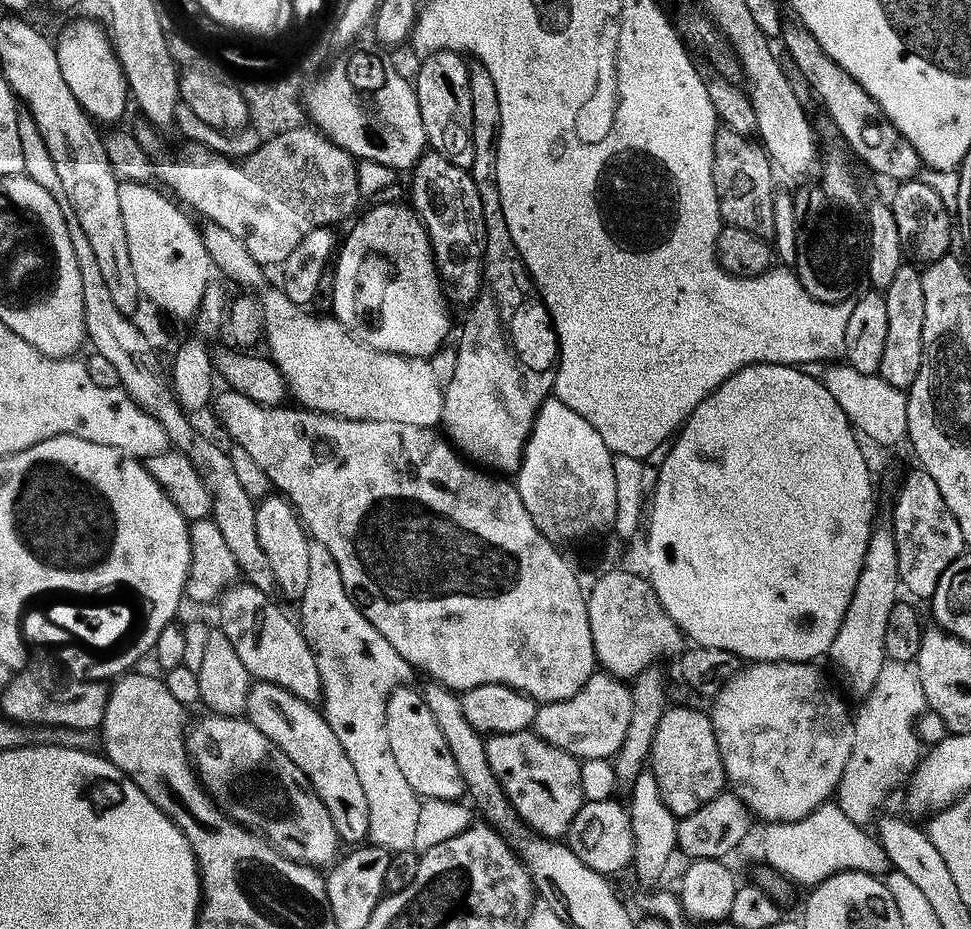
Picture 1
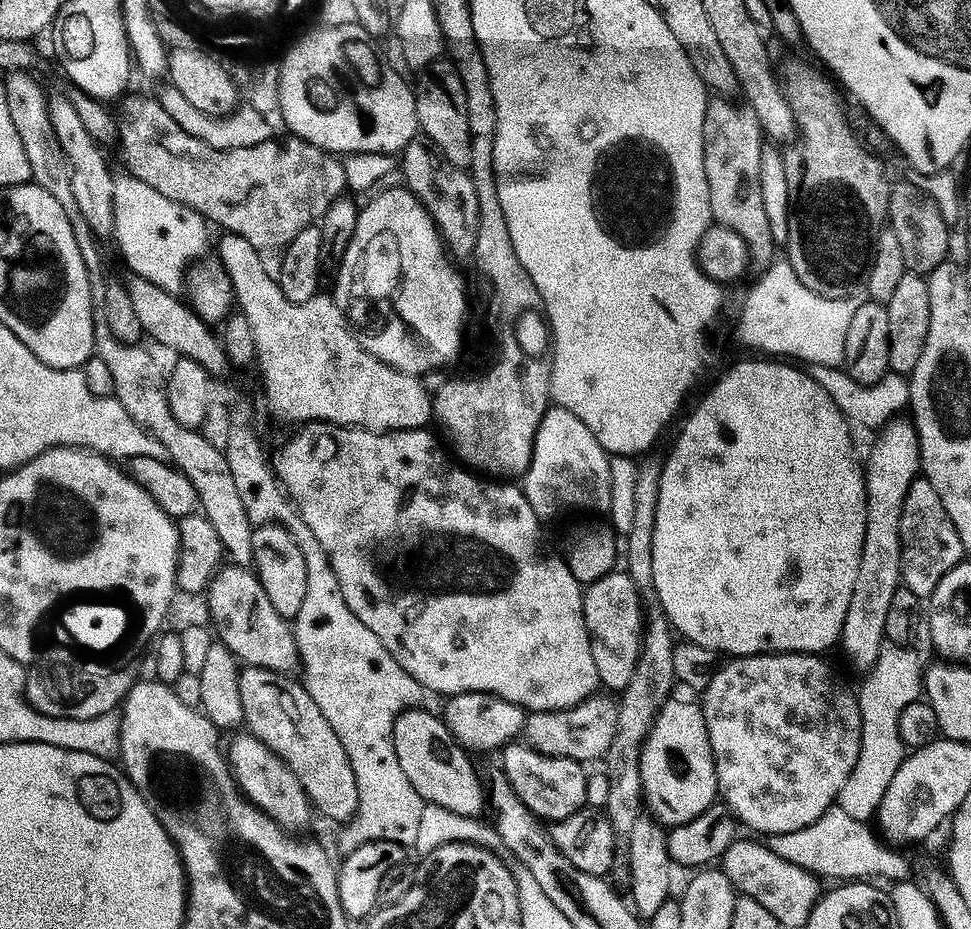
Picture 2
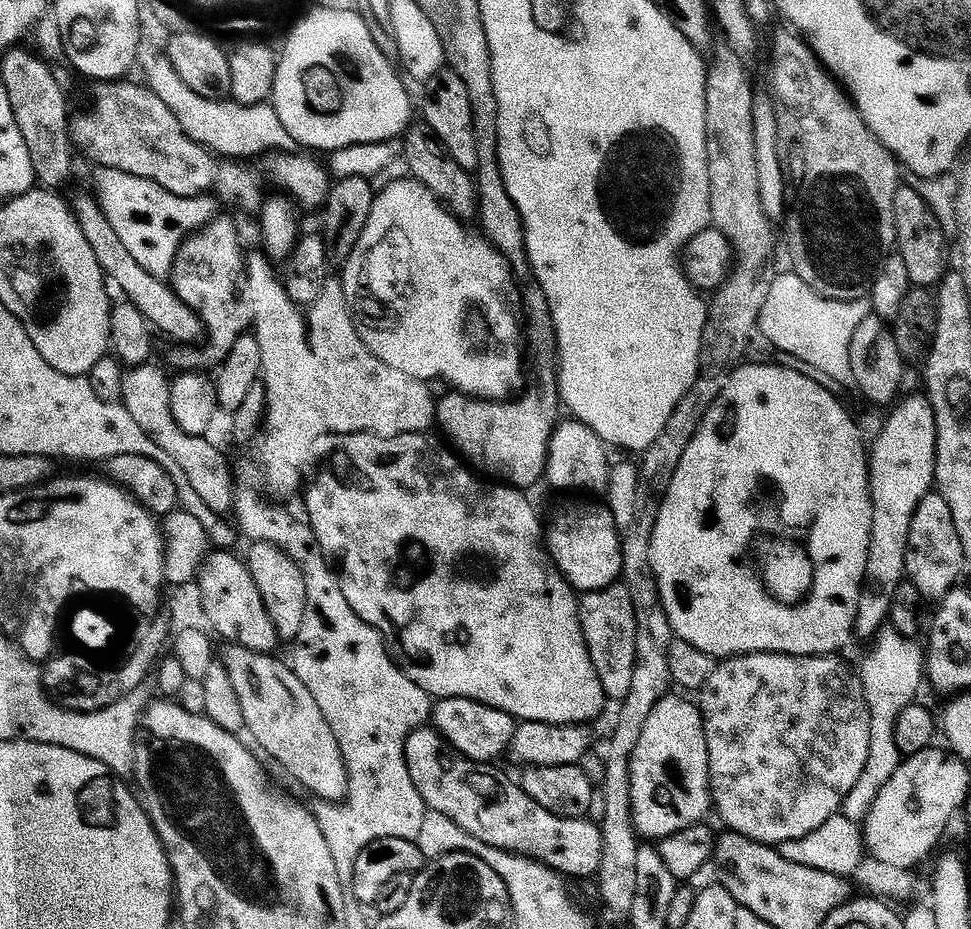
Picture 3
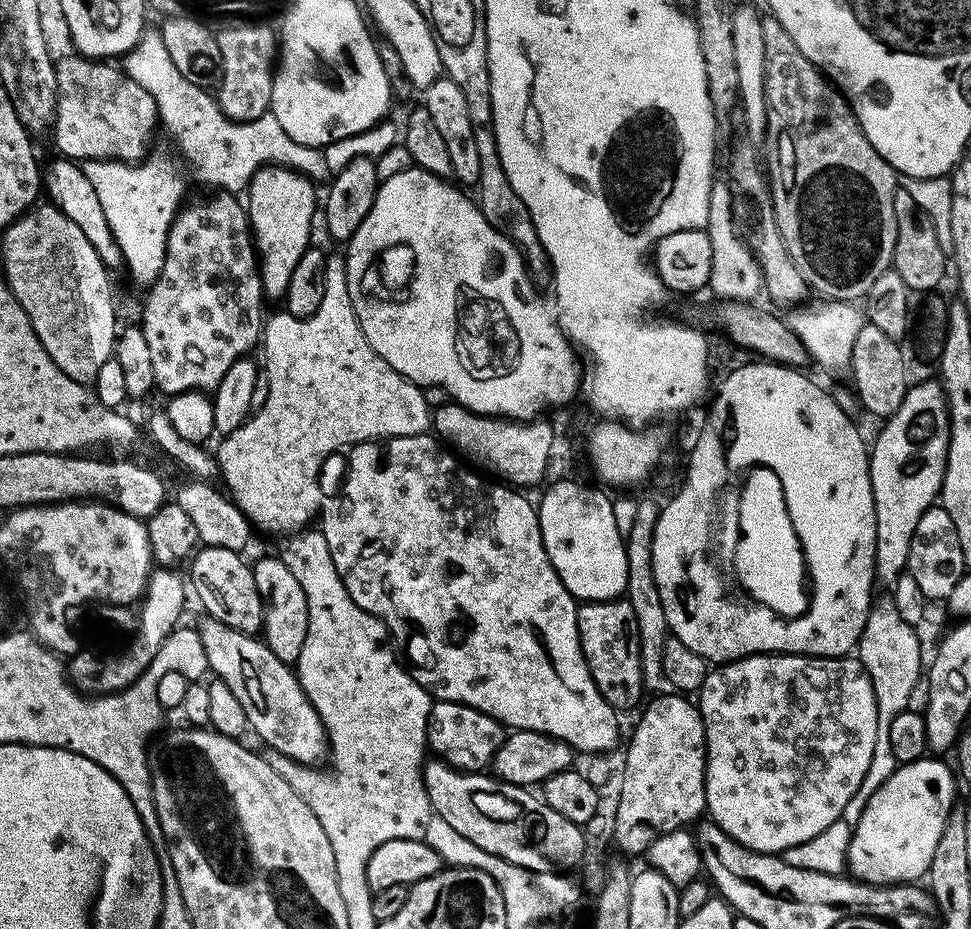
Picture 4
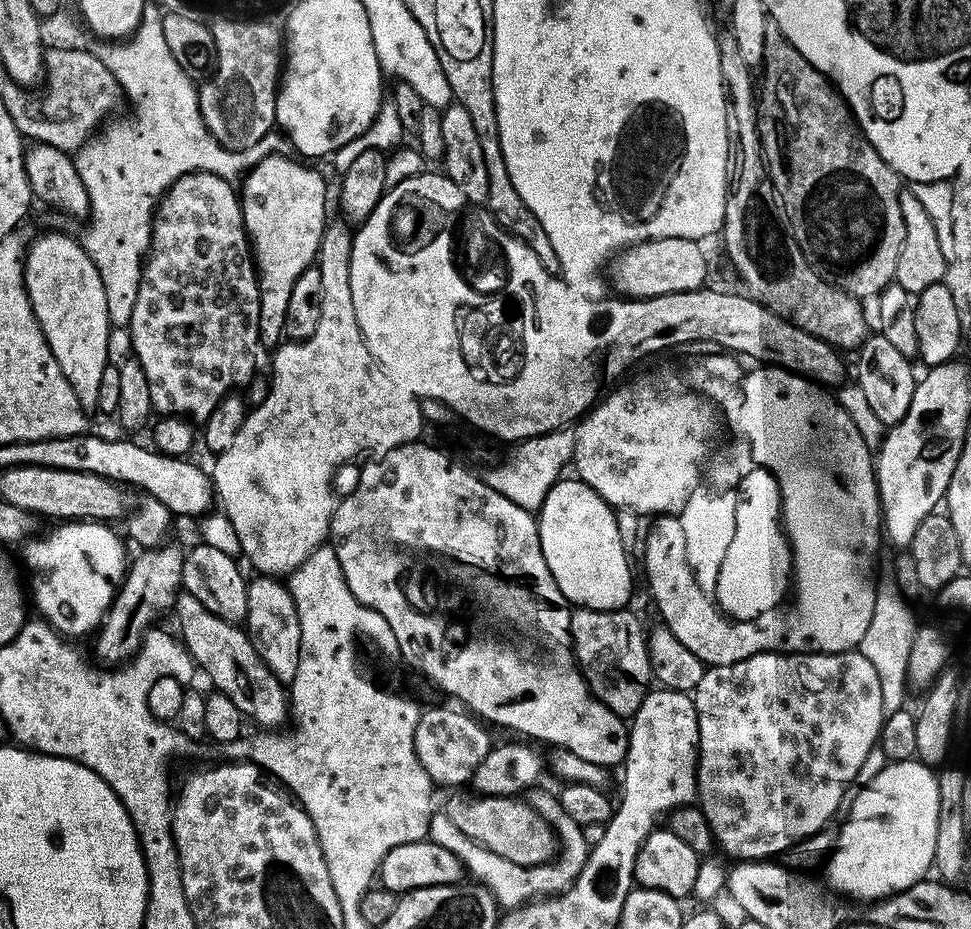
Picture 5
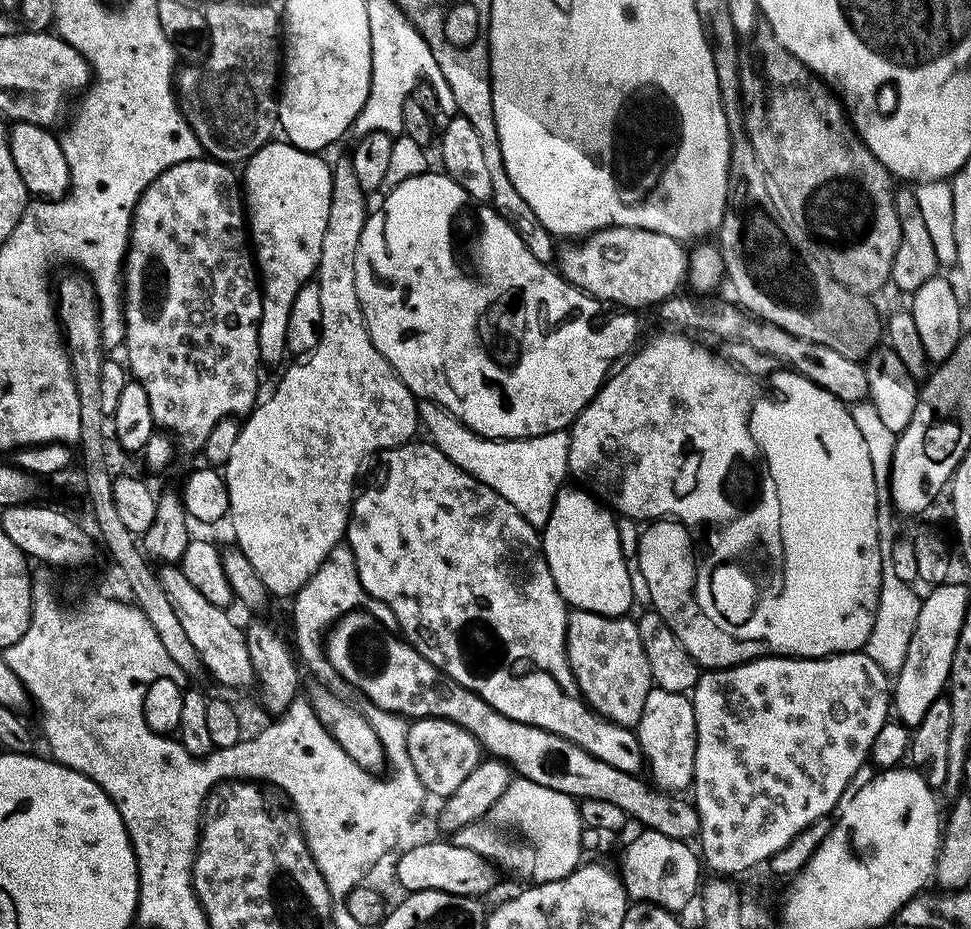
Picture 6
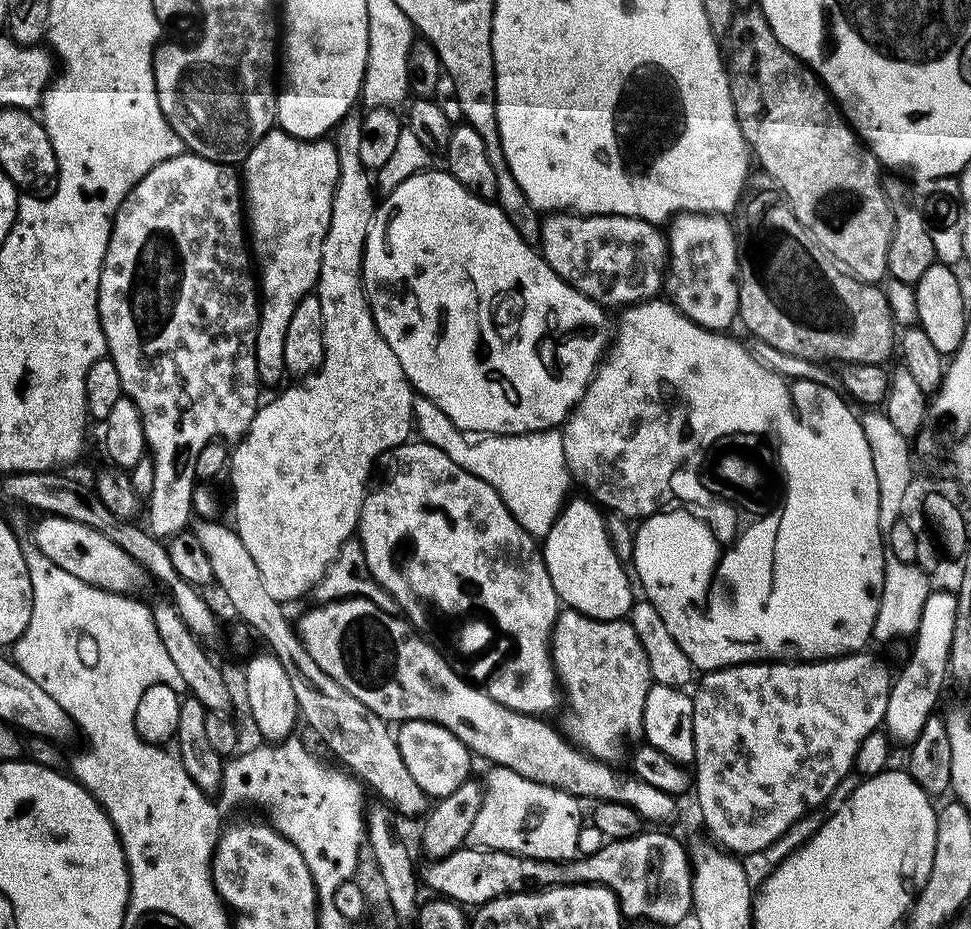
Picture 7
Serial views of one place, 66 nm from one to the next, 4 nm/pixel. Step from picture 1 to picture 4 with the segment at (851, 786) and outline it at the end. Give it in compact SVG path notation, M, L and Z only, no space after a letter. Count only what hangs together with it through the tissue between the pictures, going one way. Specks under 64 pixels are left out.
M884 596L880 599L879 597L873 603L871 611L868 612L866 626L863 628L856 647L858 659L871 678L875 701L878 702L878 741L875 743L870 768L863 776L859 790L856 791L854 798L846 804L846 810L842 814L842 818L853 826L861 817L865 802L872 797L874 790L898 767L889 742L889 728L893 718L909 707L910 696L919 678L920 681L922 678L924 661L922 662L920 642L915 633L917 633L915 627L901 620L892 598Z

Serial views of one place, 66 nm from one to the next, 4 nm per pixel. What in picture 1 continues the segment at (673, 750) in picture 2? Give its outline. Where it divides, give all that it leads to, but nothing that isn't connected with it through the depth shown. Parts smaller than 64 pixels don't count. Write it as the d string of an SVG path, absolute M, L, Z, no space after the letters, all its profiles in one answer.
M665 707L654 734L650 770L660 787L660 797L677 818L690 815L725 791L724 767L711 715L696 708Z

